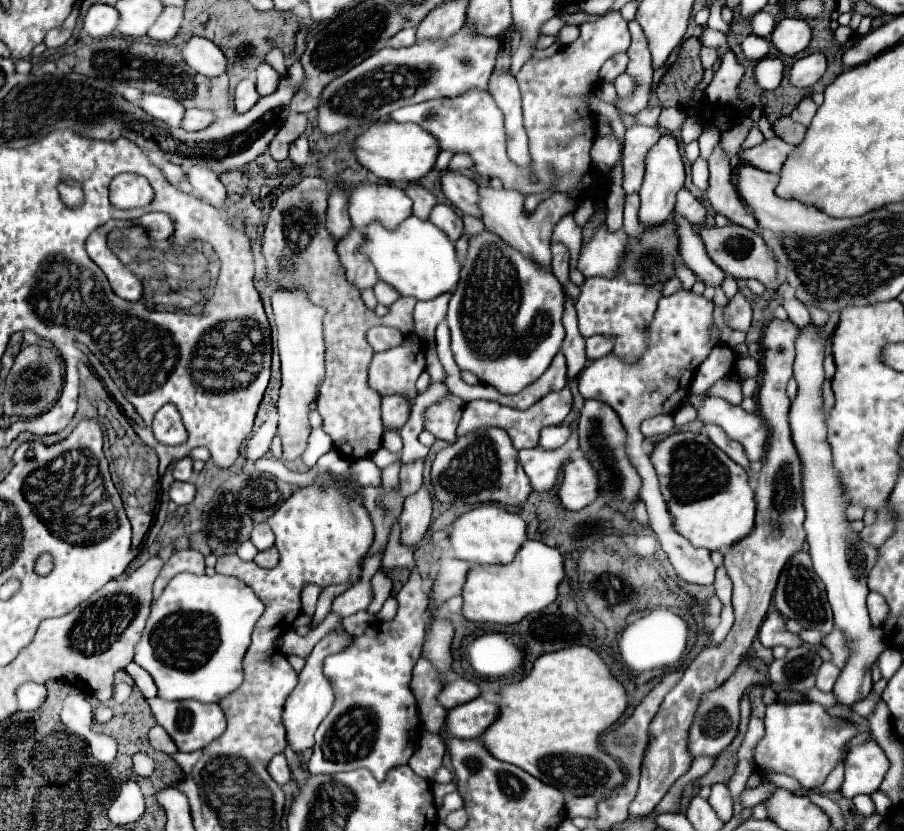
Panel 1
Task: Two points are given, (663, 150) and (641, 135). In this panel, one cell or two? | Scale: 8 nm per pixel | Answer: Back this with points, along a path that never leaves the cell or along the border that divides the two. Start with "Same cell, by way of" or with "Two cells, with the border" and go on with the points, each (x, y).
Two cells, with the border (638, 193), (645, 175), (644, 163), (646, 153), (649, 153), (649, 150), (659, 141), (659, 138), (661, 138), (663, 132)

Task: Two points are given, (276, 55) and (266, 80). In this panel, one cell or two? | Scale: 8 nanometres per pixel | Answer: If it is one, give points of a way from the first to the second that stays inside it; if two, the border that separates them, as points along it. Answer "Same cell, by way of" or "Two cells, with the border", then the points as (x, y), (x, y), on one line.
Two cells, with the border (265, 61), (267, 64), (273, 65), (273, 68), (277, 69), (277, 72), (280, 74), (280, 79)

